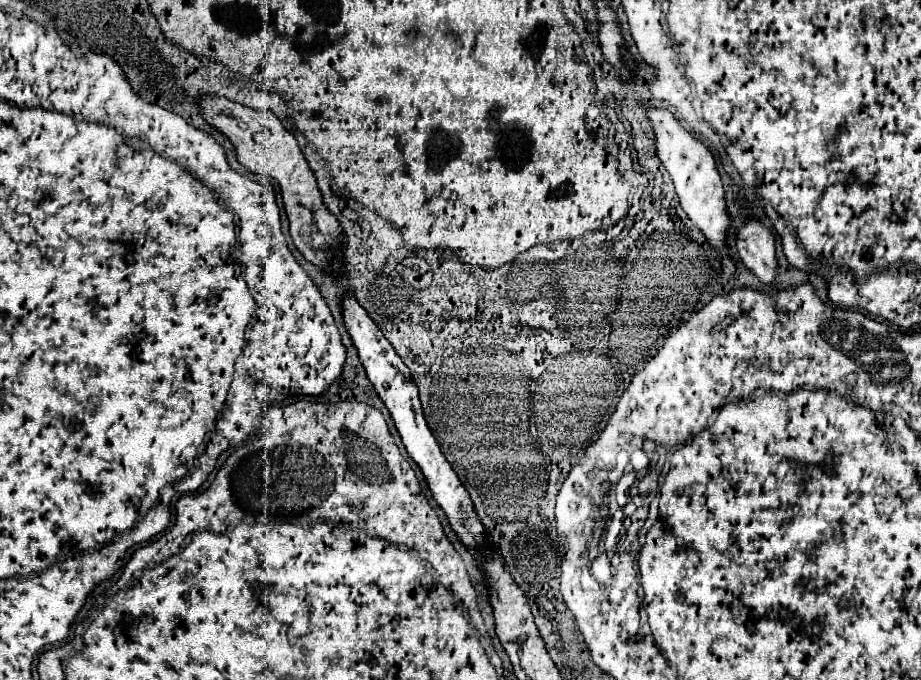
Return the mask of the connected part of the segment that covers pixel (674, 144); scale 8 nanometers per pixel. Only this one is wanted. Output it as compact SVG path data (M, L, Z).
M642 105L646 111L646 119L654 131L654 145L656 155L664 163L666 171L670 173L676 193L680 197L680 205L690 217L690 221L706 235L708 243L714 249L722 249L726 245L726 229L730 227L730 217L724 203L724 189L720 181L720 173L716 169L716 161L704 141L696 139L690 131L686 131L678 119L668 111L652 105Z

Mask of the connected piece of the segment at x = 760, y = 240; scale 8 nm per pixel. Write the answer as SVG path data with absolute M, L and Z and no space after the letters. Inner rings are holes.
M748 219L736 231L736 247L744 265L760 277L762 283L776 279L774 237L758 219Z

